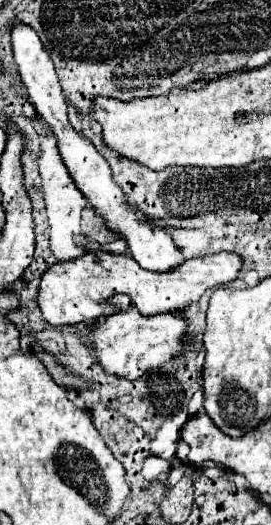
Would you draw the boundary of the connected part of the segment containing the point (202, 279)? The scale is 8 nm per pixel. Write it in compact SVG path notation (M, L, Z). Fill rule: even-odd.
M91 250L87 254L83 254L81 258L73 258L67 262L57 262L53 264L49 270L43 272L41 276L41 284L39 284L39 296L37 296L37 304L39 310L43 314L43 318L53 324L53 326L63 326L63 324L91 324L93 320L97 320L97 316L105 316L105 312L113 312L113 308L109 304L105 304L107 298L111 298L113 294L127 294L131 304L141 312L141 316L155 316L155 314L163 314L163 312L181 312L183 308L187 308L189 304L197 302L205 290L209 288L217 288L223 286L231 280L235 280L239 276L239 270L243 268L243 260L239 254L233 252L221 252L221 254L213 254L213 256L205 256L205 258L195 258L195 260L187 260L181 268L177 268L177 272L149 272L145 268L141 268L131 256L127 254L109 254L103 250Z

